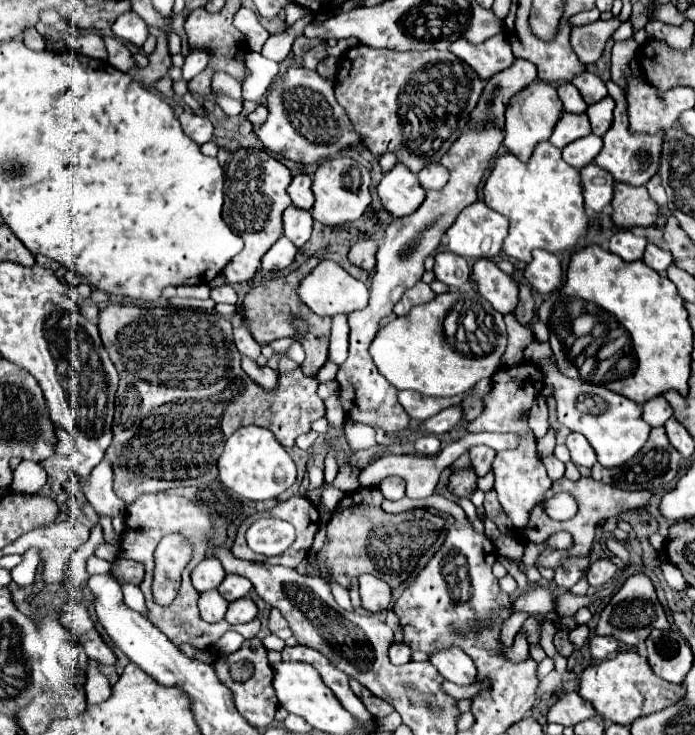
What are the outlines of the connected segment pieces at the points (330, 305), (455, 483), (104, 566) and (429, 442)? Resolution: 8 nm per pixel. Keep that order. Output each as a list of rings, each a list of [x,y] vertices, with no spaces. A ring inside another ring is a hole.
[[[319,261],[319,265],[313,267],[311,273],[299,283],[297,295],[315,315],[319,315],[319,317],[325,317],[325,315],[335,317],[339,313],[349,315],[349,313],[353,313],[357,309],[363,309],[367,305],[367,299],[369,299],[369,289],[365,287],[365,283],[351,277],[335,261]]]
[[[463,469],[451,475],[447,489],[455,495],[455,497],[463,497],[463,495],[471,495],[471,491],[475,491],[478,477],[475,477],[473,469]]]
[[[91,557],[91,559],[87,561],[87,571],[89,571],[89,575],[93,575],[93,573],[109,573],[109,567],[111,567],[109,561],[101,561],[101,559],[97,559],[97,557]]]
[[[421,435],[415,439],[415,453],[423,453],[423,457],[433,457],[441,451],[439,439],[435,435]]]

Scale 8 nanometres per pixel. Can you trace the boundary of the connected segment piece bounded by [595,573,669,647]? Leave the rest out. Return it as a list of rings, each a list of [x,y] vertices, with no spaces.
[[[639,573],[639,575],[629,577],[623,583],[623,587],[611,597],[609,605],[601,611],[601,617],[599,617],[599,623],[597,623],[595,631],[599,635],[611,635],[619,643],[633,647],[633,645],[643,643],[653,629],[669,629],[669,621],[665,617],[665,611],[663,611],[661,603],[657,601],[651,579]]]

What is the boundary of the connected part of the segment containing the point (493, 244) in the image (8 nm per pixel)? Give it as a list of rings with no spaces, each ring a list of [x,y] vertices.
[[[483,201],[467,205],[447,229],[447,247],[461,257],[497,257],[507,237],[507,219]]]

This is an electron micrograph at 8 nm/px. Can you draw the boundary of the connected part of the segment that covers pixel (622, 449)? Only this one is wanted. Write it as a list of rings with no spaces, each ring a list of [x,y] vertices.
[[[539,361],[539,369],[545,375],[545,383],[553,387],[553,397],[557,401],[557,419],[571,431],[585,435],[597,453],[597,461],[605,469],[619,467],[639,453],[649,437],[649,425],[641,419],[641,407],[627,397],[605,389],[603,385],[585,383],[579,379],[569,379],[559,373],[557,365],[551,361]]]

